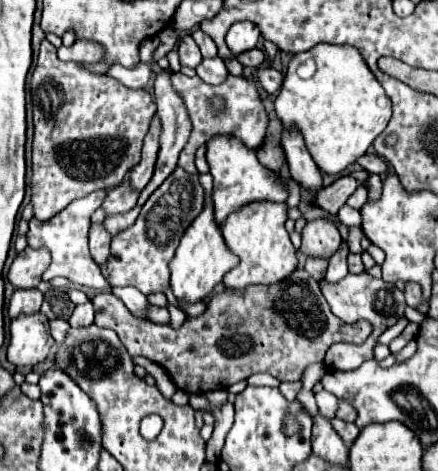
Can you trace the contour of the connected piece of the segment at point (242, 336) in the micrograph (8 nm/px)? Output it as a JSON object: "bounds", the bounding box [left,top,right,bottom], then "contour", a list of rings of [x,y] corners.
{"bounds":[92,269,370,395],"contour":[[[296,269],[290,277],[278,281],[278,283],[270,283],[270,285],[250,285],[250,287],[246,287],[244,291],[228,291],[228,289],[222,289],[222,291],[218,291],[216,295],[210,297],[210,301],[208,301],[208,305],[206,305],[206,311],[204,311],[202,315],[198,315],[198,317],[188,317],[180,329],[174,329],[170,323],[168,323],[168,325],[160,325],[160,323],[152,323],[152,321],[148,321],[148,319],[140,319],[140,317],[132,315],[132,313],[124,307],[124,303],[122,303],[120,299],[116,299],[112,293],[98,293],[98,295],[92,299],[92,303],[94,303],[94,309],[96,309],[96,321],[94,321],[94,323],[96,323],[98,327],[114,329],[114,331],[118,333],[120,341],[124,343],[124,347],[128,349],[128,353],[130,353],[132,357],[134,357],[134,355],[142,355],[142,357],[146,357],[146,359],[158,363],[158,365],[170,375],[170,379],[174,381],[174,385],[176,385],[178,389],[182,389],[182,391],[186,391],[186,393],[200,393],[200,395],[202,395],[202,393],[208,393],[208,391],[214,391],[214,389],[228,389],[230,385],[234,385],[234,383],[238,383],[238,381],[244,381],[244,379],[248,379],[248,377],[254,375],[254,373],[270,373],[270,375],[276,377],[278,381],[290,381],[290,383],[292,383],[292,381],[302,381],[304,369],[306,369],[308,365],[312,365],[312,363],[322,363],[322,361],[324,361],[324,355],[326,355],[326,351],[330,349],[332,343],[338,343],[338,341],[362,343],[362,341],[370,335],[370,323],[360,321],[360,323],[356,323],[356,325],[348,325],[348,323],[344,323],[342,319],[338,319],[338,317],[330,311],[330,307],[328,307],[324,295],[322,295],[322,291],[320,291],[318,281],[312,279],[304,269]]]}

